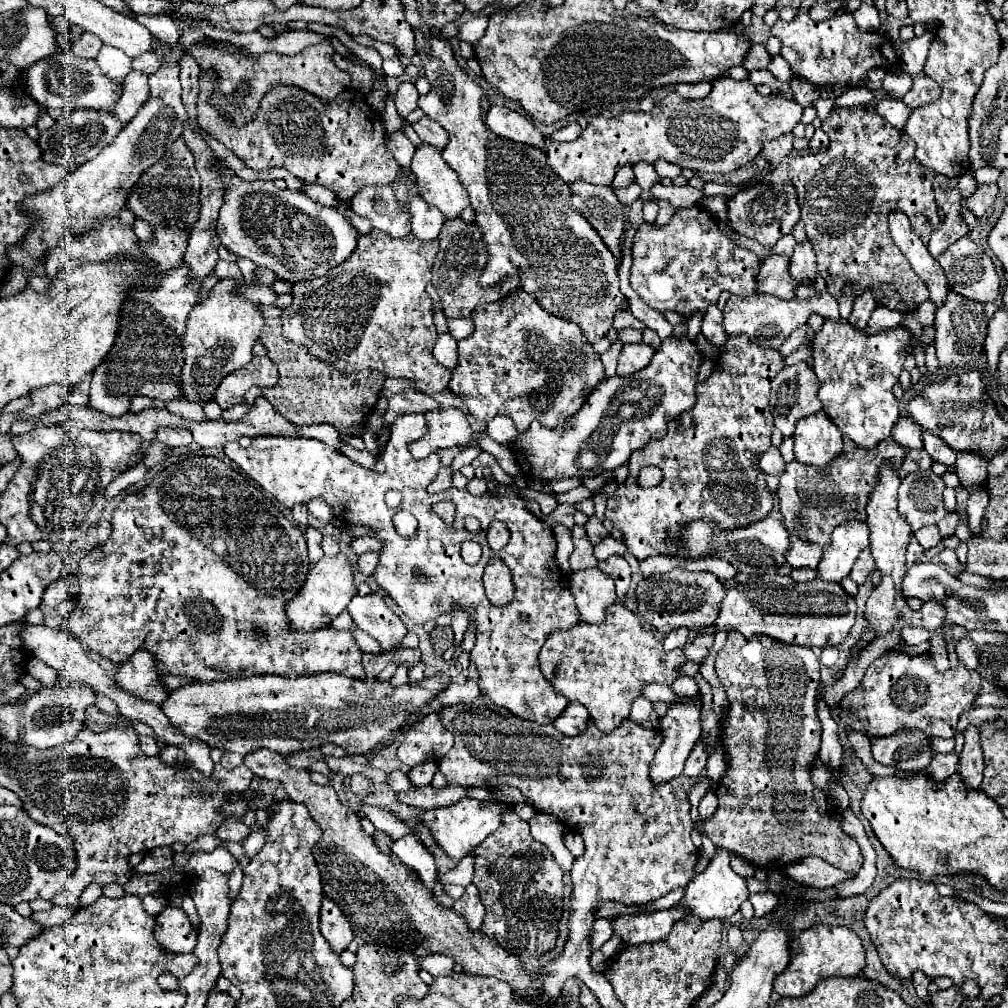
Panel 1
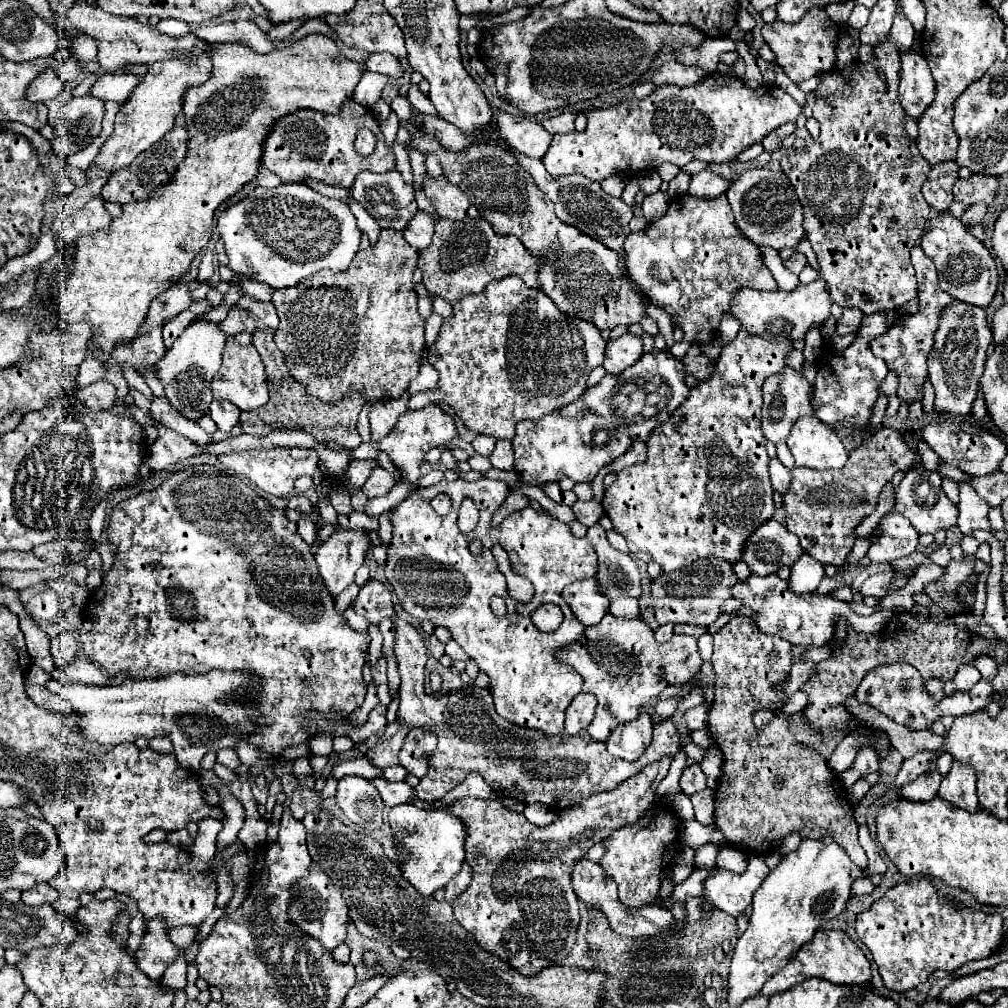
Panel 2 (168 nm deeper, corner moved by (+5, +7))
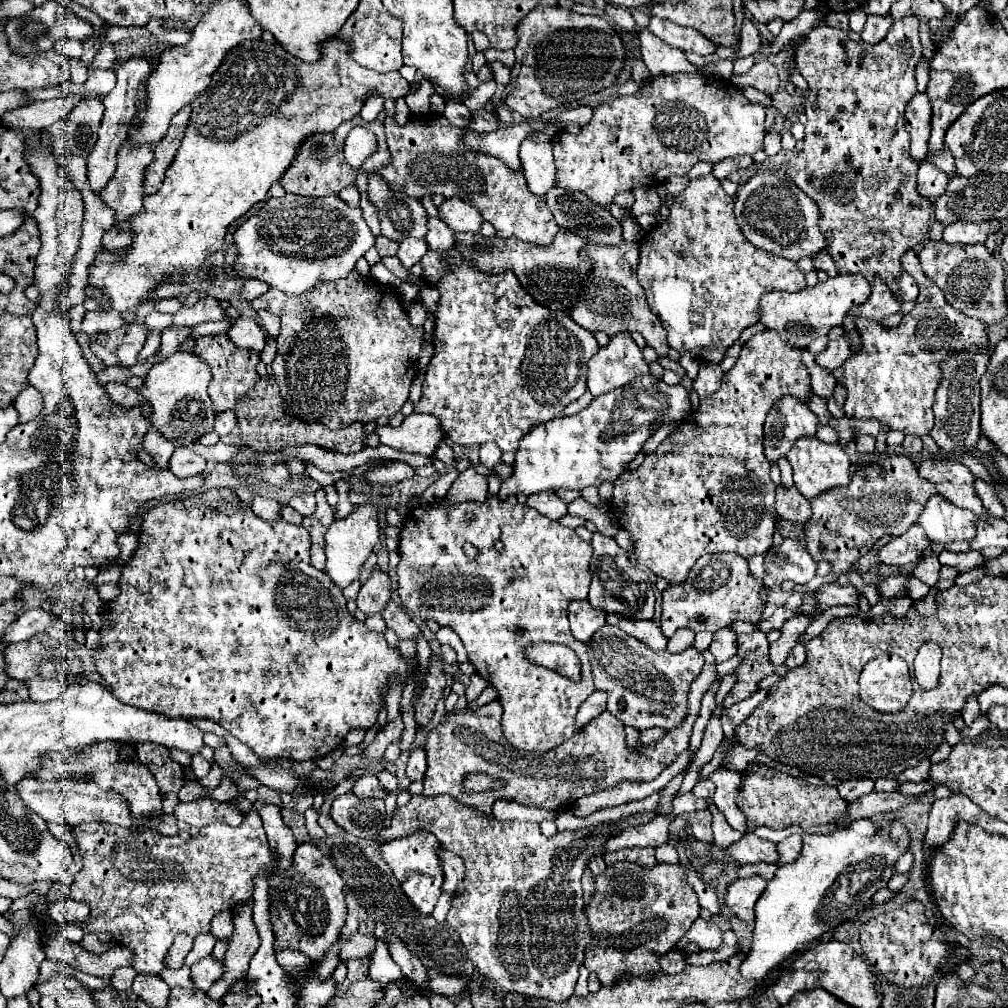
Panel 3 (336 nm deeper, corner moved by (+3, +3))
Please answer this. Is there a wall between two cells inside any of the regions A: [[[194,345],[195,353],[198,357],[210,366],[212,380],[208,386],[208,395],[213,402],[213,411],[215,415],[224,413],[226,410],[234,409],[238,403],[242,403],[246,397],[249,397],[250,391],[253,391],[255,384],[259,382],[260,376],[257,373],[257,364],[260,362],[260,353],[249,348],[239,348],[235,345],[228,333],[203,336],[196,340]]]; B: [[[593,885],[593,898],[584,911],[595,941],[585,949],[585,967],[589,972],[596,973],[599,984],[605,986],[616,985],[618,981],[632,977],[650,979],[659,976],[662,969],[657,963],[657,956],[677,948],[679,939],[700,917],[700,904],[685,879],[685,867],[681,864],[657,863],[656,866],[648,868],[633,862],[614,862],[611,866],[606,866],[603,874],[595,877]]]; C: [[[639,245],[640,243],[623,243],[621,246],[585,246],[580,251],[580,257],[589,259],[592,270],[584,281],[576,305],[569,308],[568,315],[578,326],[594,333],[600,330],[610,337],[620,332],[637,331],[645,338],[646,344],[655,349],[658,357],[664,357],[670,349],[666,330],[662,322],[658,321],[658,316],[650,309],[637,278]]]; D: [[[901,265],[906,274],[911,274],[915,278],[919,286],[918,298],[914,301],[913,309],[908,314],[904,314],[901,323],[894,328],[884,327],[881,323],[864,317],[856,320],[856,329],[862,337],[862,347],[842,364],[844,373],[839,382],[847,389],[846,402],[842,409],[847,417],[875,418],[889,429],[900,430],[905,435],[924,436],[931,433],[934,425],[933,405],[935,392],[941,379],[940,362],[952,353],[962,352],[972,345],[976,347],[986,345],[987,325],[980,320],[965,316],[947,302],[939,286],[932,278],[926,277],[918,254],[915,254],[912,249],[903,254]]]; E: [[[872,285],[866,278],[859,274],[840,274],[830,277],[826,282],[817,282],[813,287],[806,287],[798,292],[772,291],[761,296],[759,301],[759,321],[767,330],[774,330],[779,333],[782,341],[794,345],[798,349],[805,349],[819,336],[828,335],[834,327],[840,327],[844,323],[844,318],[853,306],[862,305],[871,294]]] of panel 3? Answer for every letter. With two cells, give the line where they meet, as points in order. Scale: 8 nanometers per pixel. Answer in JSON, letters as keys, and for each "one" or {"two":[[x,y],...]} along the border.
{"A":"one","B":"one","C":"one","D":"one","E":"one"}

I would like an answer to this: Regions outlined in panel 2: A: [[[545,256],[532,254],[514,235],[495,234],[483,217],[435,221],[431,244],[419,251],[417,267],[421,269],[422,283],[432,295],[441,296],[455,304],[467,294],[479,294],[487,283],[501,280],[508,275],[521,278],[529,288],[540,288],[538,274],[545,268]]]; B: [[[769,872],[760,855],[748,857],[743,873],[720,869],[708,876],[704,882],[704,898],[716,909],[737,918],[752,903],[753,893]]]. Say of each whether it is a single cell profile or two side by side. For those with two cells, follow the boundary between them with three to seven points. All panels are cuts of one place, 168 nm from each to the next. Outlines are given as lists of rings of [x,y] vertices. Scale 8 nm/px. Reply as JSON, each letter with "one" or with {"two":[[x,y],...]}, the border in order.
{"A":"one","B":"one"}

